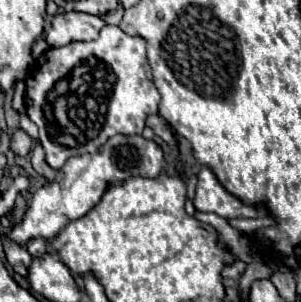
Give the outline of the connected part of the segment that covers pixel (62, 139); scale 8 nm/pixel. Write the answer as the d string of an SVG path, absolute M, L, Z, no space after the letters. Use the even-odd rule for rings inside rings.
M105 25L93 41L49 47L27 69L25 85L27 115L39 127L39 143L45 149L45 161L57 171L63 169L69 157L95 153L113 135L141 135L145 117L155 115L159 105L159 91L153 85L151 67L145 57L145 41L125 35L117 25Z

